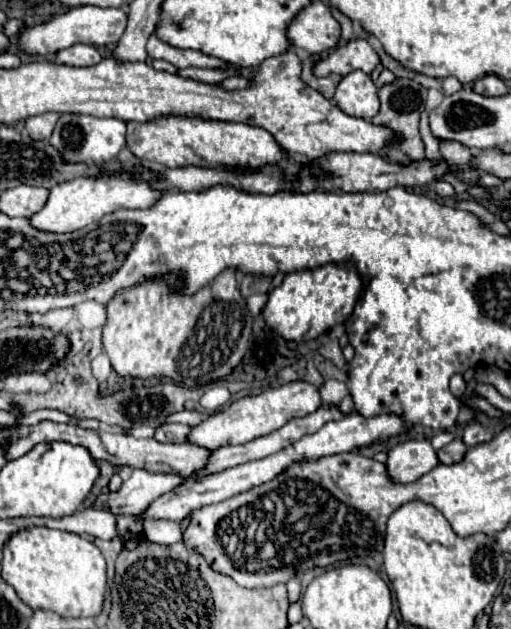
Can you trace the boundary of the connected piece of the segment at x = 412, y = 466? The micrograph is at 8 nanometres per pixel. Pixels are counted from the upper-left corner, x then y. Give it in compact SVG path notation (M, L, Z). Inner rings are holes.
M402 441L388 451L388 479L400 485L412 483L434 469L438 463L438 455L432 449L430 441Z

